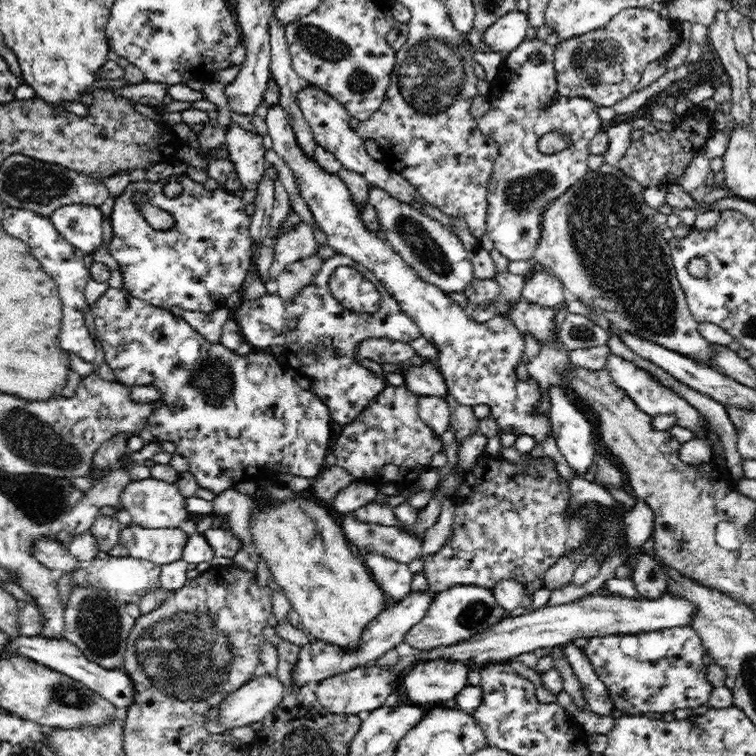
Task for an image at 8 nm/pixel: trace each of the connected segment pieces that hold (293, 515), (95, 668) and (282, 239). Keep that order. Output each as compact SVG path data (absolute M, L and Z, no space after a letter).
M298 496L296 500L260 502L268 510L253 510L250 518L250 533L260 555L268 562L276 584L284 591L291 603L291 608L301 619L301 624L310 636L322 642L330 642L343 650L356 650L365 629L389 605L385 593L374 581L366 564L354 551L351 542L344 534L342 527L328 514L328 508L320 508L317 500L304 500Z
M18 635L7 646L10 646L14 651L17 650L17 654L21 654L24 658L40 662L42 666L49 666L52 670L57 670L78 682L82 682L88 689L100 694L116 708L126 708L128 710L134 704L134 700L136 700L137 692L134 689L133 679L125 673L123 667L115 667L112 670L108 670L104 666L88 659L85 653L68 639Z
M300 222L282 236L278 236L274 249L273 265L269 268L268 282L276 280L287 264L306 258L318 249L312 226L306 222Z

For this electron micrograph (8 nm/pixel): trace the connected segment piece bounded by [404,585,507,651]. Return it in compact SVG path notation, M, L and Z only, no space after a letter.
M456 585L435 594L425 618L418 622L404 638L404 642L414 648L432 650L442 646L473 638L476 634L488 630L507 616L506 611L497 604L493 590L480 586Z

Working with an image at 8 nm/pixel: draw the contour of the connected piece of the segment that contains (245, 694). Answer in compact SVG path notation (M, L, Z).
M274 674L255 676L231 693L215 711L214 718L226 730L264 721L288 694L287 687Z

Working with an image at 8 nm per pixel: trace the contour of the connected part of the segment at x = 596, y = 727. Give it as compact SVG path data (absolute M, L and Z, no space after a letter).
M564 690L558 694L556 703L564 707L564 710L572 716L574 723L585 736L593 734L607 735L614 728L614 717L599 715L591 710L578 708Z

